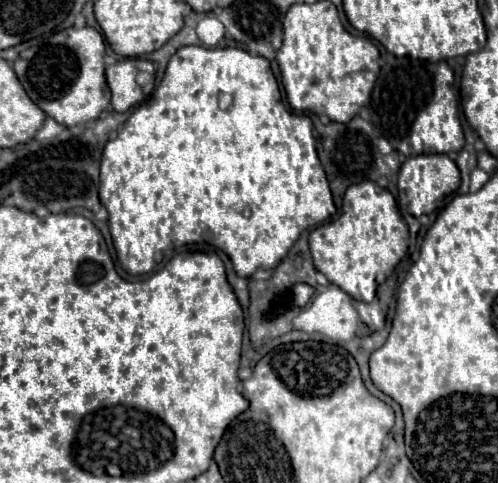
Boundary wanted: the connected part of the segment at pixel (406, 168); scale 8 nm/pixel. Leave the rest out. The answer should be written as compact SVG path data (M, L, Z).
M420 154L410 156L398 174L398 206L408 210L412 216L430 214L436 208L442 208L444 202L458 190L460 186L460 172L458 166L446 154Z

